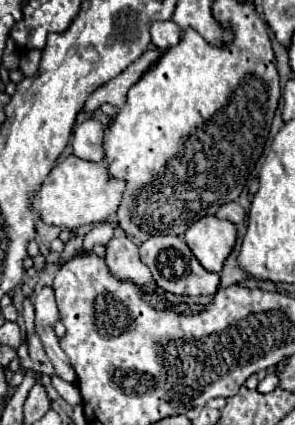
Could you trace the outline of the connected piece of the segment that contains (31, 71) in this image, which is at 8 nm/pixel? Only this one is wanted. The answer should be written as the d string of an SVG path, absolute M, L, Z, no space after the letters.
M25 50L20 58L19 69L25 77L34 76L38 72L40 60L41 50Z

